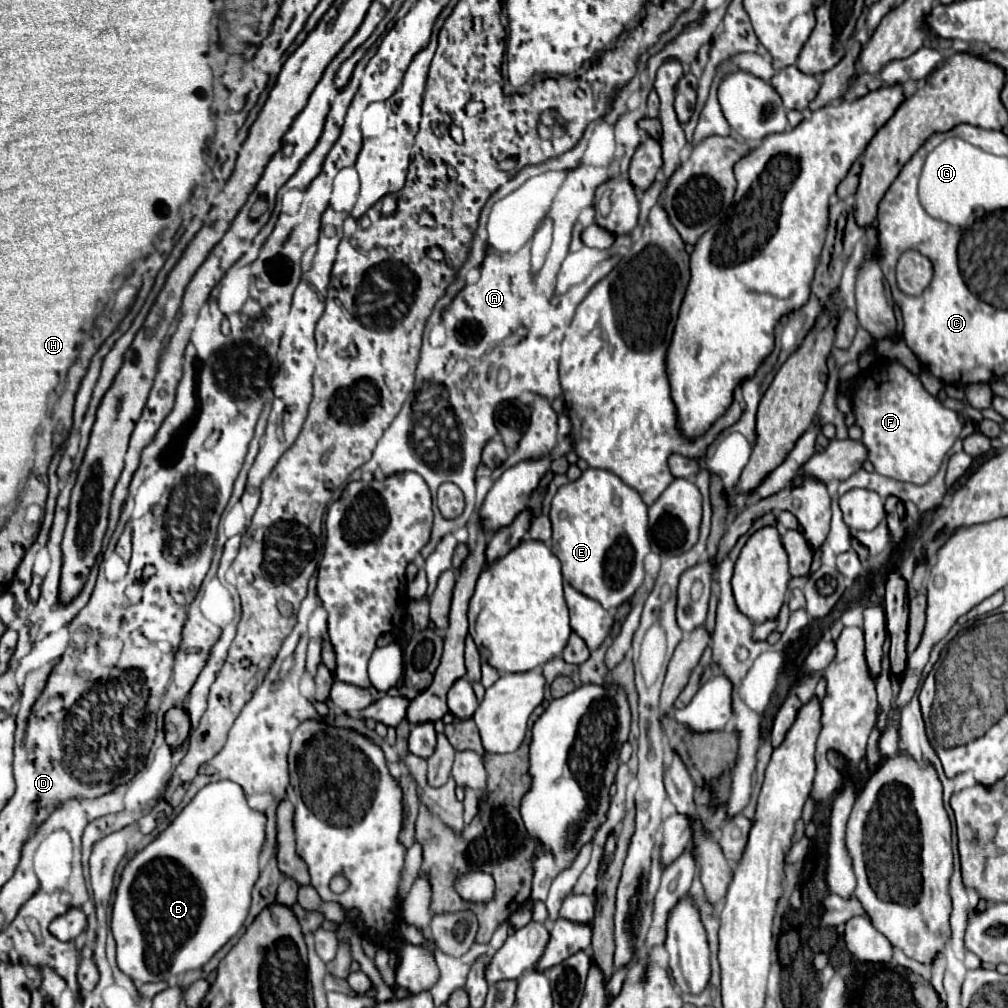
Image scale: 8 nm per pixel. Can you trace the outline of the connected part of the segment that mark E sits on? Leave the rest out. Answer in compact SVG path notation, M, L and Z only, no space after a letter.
M587 468L579 480L561 486L551 504L553 522L553 554L561 560L563 578L581 594L597 600L605 610L615 610L643 584L643 560L651 552L647 536L647 506L641 496L629 488L619 476L601 468Z

